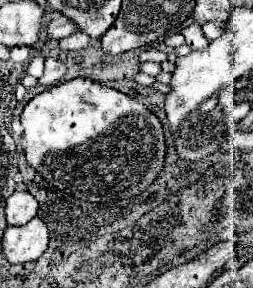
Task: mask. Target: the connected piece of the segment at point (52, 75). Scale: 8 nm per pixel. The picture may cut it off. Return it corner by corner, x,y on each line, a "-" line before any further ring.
48,57
46,59
46,67
44,67
44,75
38,79
38,83
44,85
44,87
54,87
56,83
60,83
64,73
66,73
66,65
60,63
58,59

